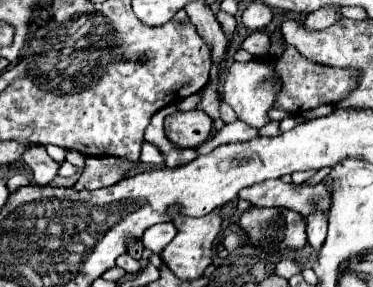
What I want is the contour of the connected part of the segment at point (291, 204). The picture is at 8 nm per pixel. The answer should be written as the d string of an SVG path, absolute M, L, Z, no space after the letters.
M268 180L240 190L238 198L260 208L288 208L298 212L304 220L308 220L312 210L322 210L324 214L328 214L332 206L332 190L328 190L324 182L316 186L304 186L304 190L296 190L294 184Z

